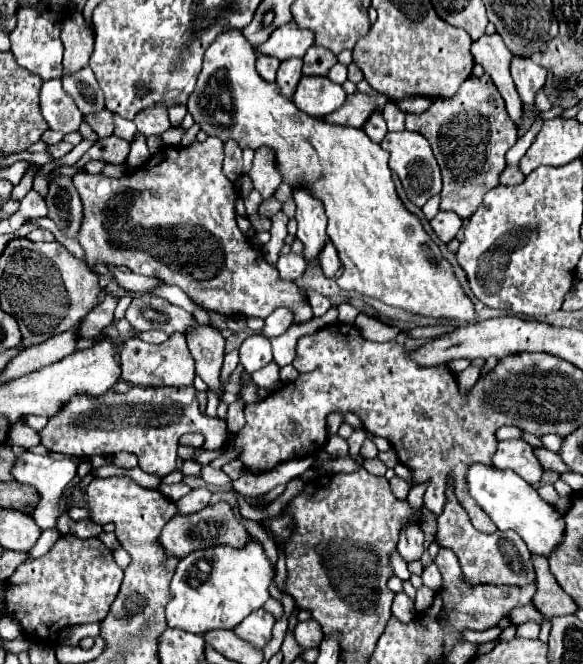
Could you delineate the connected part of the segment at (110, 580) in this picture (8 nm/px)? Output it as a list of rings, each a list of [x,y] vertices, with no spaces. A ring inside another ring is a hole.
[[[74,534],[62,536],[48,554],[26,560],[6,580],[4,606],[6,614],[14,618],[28,640],[42,646],[56,646],[62,628],[102,622],[122,584],[122,568],[114,562],[112,550],[98,538],[82,540]]]

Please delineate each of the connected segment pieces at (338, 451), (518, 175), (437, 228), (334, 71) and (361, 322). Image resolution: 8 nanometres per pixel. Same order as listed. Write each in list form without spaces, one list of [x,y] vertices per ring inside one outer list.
[[[338,434],[328,436],[324,450],[332,456],[332,458],[346,458],[348,456],[348,442],[344,438],[340,438]]]
[[[506,166],[504,168],[504,172],[502,172],[502,176],[500,176],[500,184],[520,184],[522,180],[524,180],[526,176],[520,172],[520,168],[518,166]]]
[[[438,212],[438,214],[432,218],[430,226],[432,226],[434,234],[436,234],[444,244],[448,244],[448,242],[456,236],[456,232],[460,230],[462,220],[460,220],[458,216],[454,216],[454,212]]]
[[[334,64],[332,68],[330,68],[330,72],[328,72],[328,78],[332,80],[332,82],[336,82],[336,84],[344,84],[346,82],[346,76],[348,76],[348,70],[346,70],[346,66],[344,64]]]
[[[364,312],[358,314],[356,326],[358,326],[360,334],[366,336],[368,340],[372,340],[372,342],[388,342],[388,340],[394,340],[398,336],[398,326],[384,324],[378,318],[364,314]]]

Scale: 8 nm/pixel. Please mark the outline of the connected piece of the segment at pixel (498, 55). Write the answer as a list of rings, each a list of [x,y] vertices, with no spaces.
[[[484,34],[476,42],[472,42],[472,58],[492,78],[492,82],[496,84],[496,88],[500,90],[500,94],[504,98],[504,104],[506,104],[510,118],[514,122],[518,122],[522,118],[524,110],[522,110],[520,96],[518,96],[514,82],[512,82],[512,76],[510,76],[512,54],[504,46],[502,38],[498,34],[492,34],[492,36]]]

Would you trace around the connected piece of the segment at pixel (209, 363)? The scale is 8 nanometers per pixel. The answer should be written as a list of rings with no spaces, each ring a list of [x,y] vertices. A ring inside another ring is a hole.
[[[194,326],[188,334],[188,348],[192,358],[196,360],[196,374],[206,382],[206,386],[222,400],[222,382],[220,382],[220,370],[222,370],[222,358],[224,358],[224,338],[220,332],[208,328],[208,326]]]

